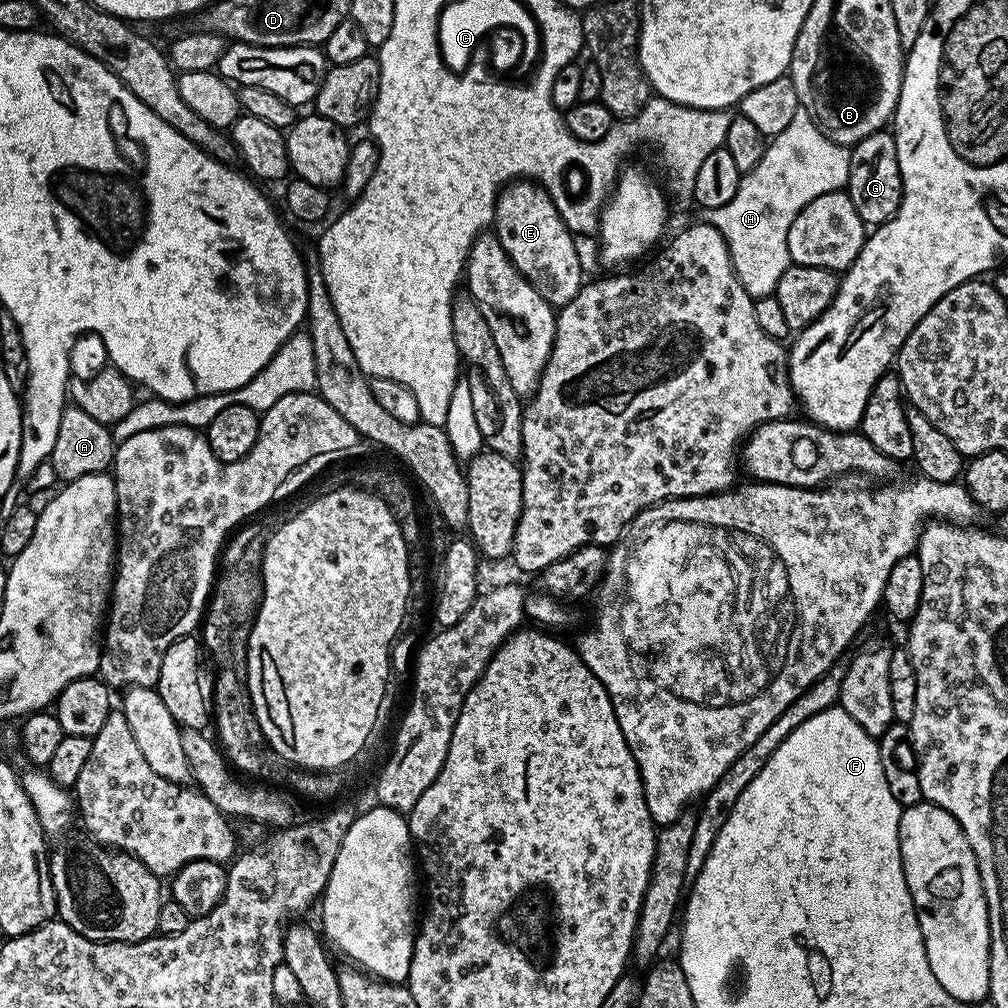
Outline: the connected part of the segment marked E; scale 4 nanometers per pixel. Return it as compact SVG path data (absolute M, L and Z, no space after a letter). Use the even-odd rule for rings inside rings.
M521 178L505 187L496 197L494 235L514 262L514 266L546 298L553 309L567 306L585 283L586 275L580 269L580 252L574 235L558 214L550 194L539 184Z

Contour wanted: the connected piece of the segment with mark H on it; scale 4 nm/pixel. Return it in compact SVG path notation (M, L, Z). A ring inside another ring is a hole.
M800 107L798 114L782 130L782 134L771 137L770 143L762 154L762 162L754 166L754 170L743 173L738 186L738 194L726 202L726 206L709 208L706 212L707 223L712 224L726 238L728 253L736 271L736 277L742 282L746 294L753 298L770 296L775 293L778 278L786 274L790 263L788 258L788 235L790 226L794 226L794 218L814 198L822 198L822 194L841 191L848 183L850 174L850 151L843 144L835 144L827 136L820 125L812 119L806 109Z

